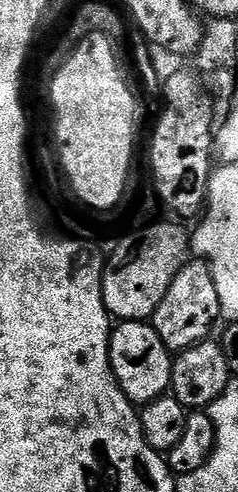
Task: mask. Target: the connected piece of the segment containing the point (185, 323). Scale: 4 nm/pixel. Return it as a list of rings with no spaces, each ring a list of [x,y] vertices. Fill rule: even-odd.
[[[201,259],[193,260],[187,260],[179,267],[168,293],[160,299],[160,307],[156,307],[152,318],[156,335],[160,335],[171,351],[181,351],[207,340],[211,336],[210,328],[220,321],[220,295],[216,295],[216,283],[212,279],[210,266]]]

